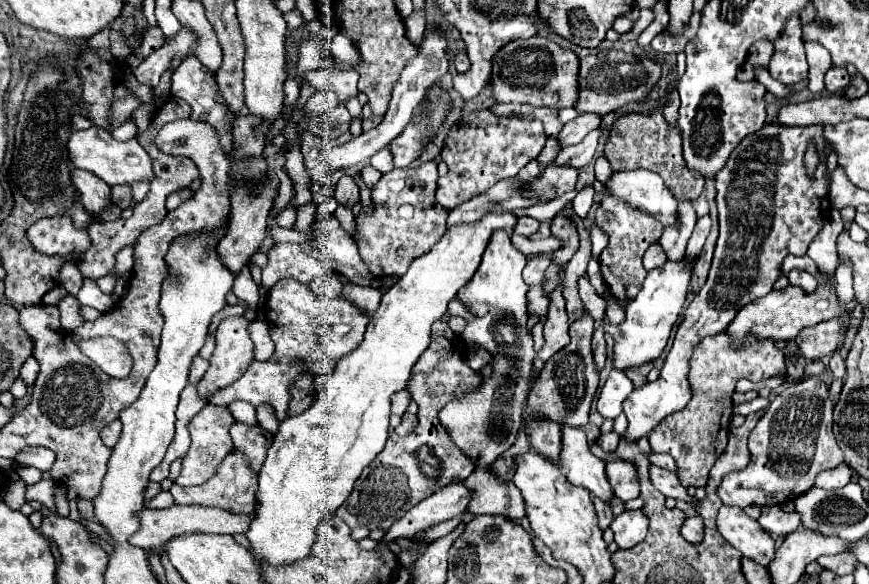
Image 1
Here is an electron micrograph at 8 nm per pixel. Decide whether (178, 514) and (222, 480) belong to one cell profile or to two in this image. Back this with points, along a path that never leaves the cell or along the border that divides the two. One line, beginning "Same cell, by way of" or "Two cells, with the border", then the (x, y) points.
Two cells, with the border (175, 504), (199, 504), (203, 505), (203, 507), (218, 507), (219, 509), (225, 509), (225, 511), (231, 511), (231, 513), (240, 514), (254, 512)

